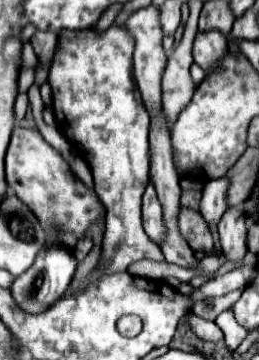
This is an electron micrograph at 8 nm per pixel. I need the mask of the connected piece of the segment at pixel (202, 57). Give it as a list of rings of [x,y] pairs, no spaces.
[[[198,31],[194,37],[194,61],[206,71],[214,71],[220,67],[220,59],[228,51],[228,39],[220,31]]]

